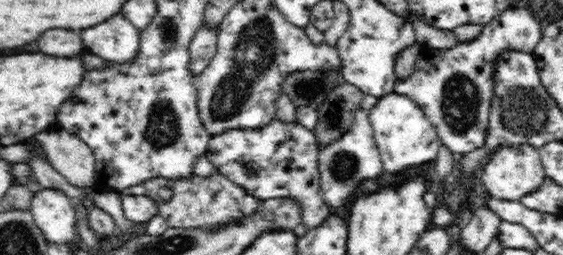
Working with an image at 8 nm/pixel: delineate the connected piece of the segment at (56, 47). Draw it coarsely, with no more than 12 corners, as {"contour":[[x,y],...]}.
{"contour":[[62,28],[36,40],[50,56],[80,55],[80,34]]}

